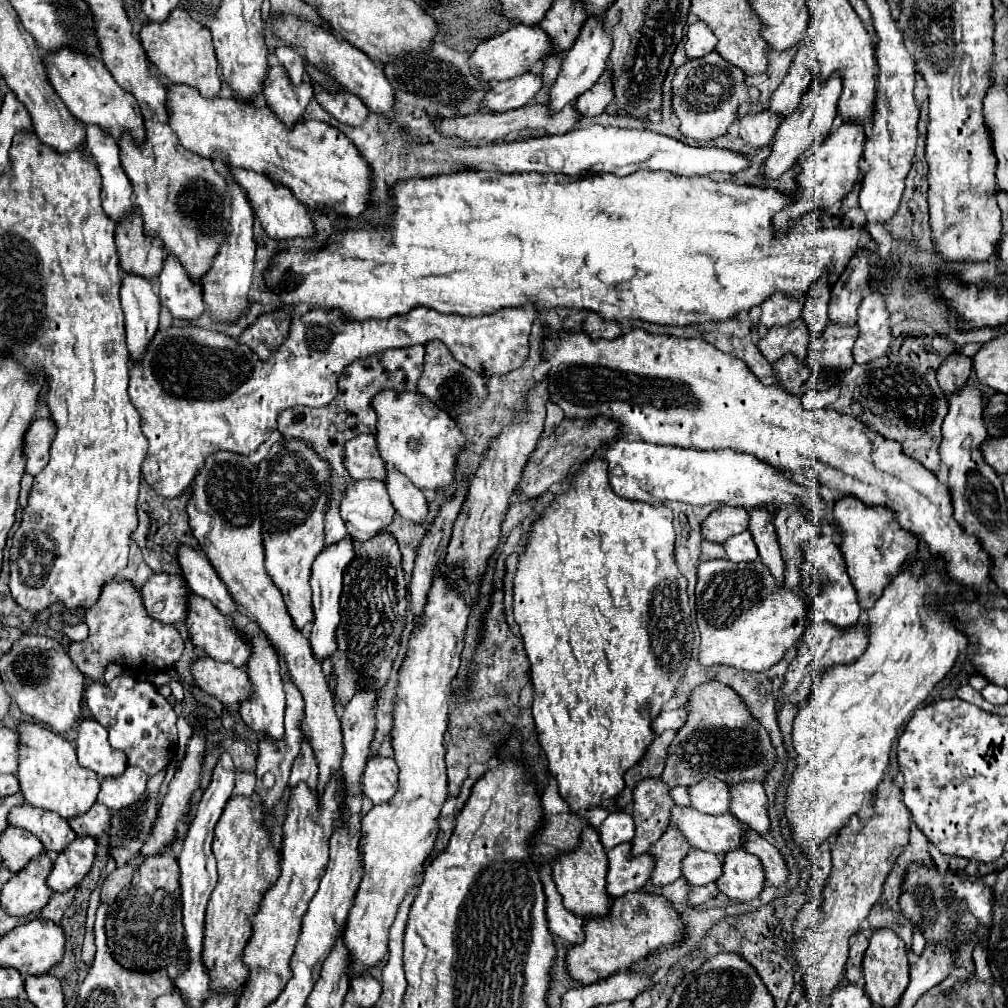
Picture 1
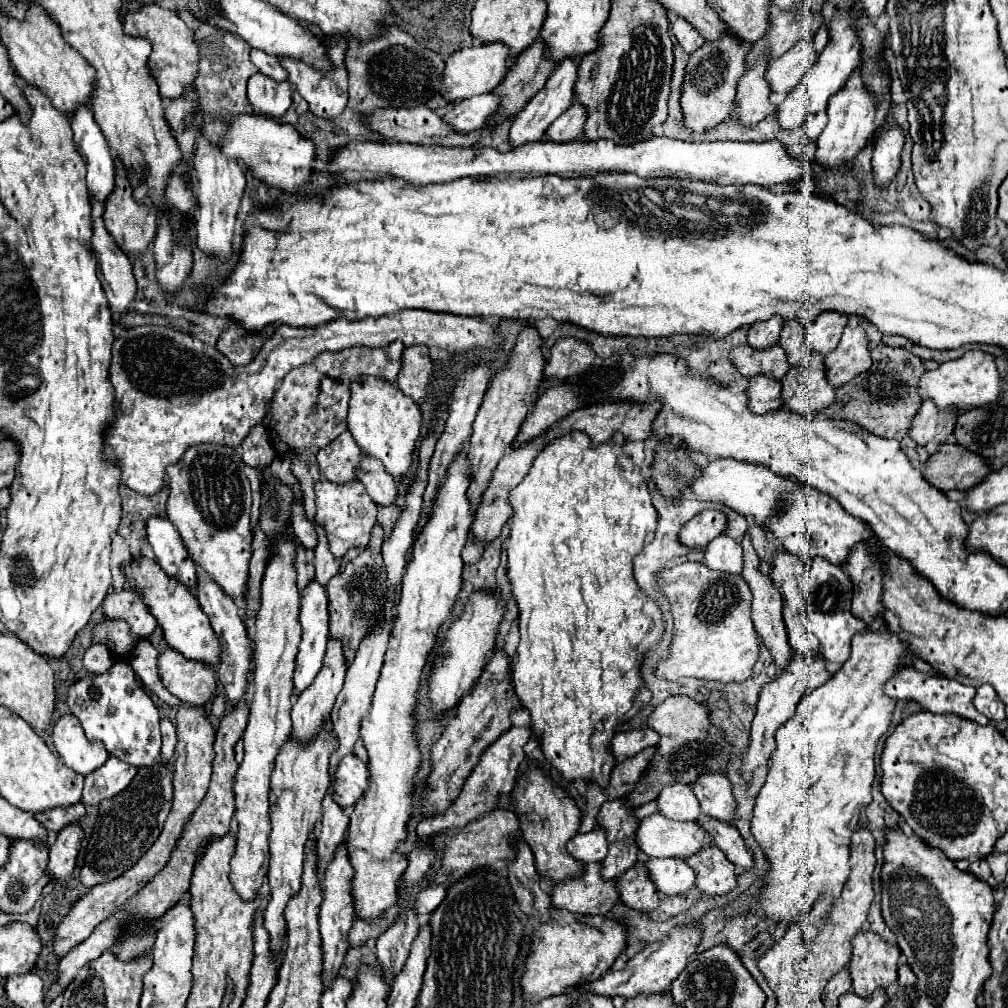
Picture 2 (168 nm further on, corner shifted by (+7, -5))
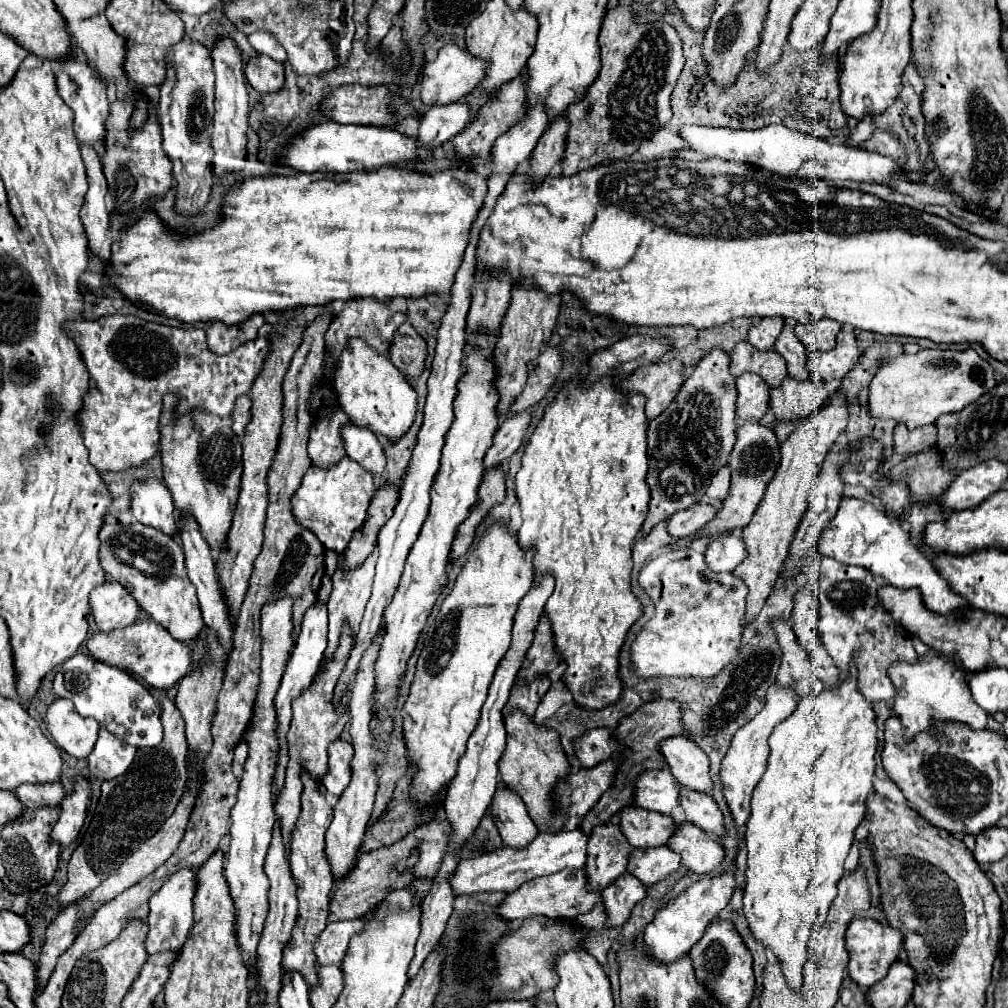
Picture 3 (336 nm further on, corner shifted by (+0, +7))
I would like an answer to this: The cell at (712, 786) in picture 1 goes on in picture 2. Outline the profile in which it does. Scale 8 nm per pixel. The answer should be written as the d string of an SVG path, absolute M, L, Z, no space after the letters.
M676 783L658 795L658 811L676 821L696 821L702 811L690 785Z

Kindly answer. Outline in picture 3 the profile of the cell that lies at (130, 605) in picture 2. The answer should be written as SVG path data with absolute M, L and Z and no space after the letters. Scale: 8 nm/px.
M107 581L95 587L89 595L89 607L101 631L123 629L135 623L137 615L141 613L137 601L117 581Z

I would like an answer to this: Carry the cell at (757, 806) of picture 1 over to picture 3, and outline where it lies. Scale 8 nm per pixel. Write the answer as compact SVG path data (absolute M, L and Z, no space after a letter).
M667 737L663 743L659 743L659 751L663 753L671 775L675 775L681 785L703 793L711 789L713 783L709 777L709 759L687 737Z

